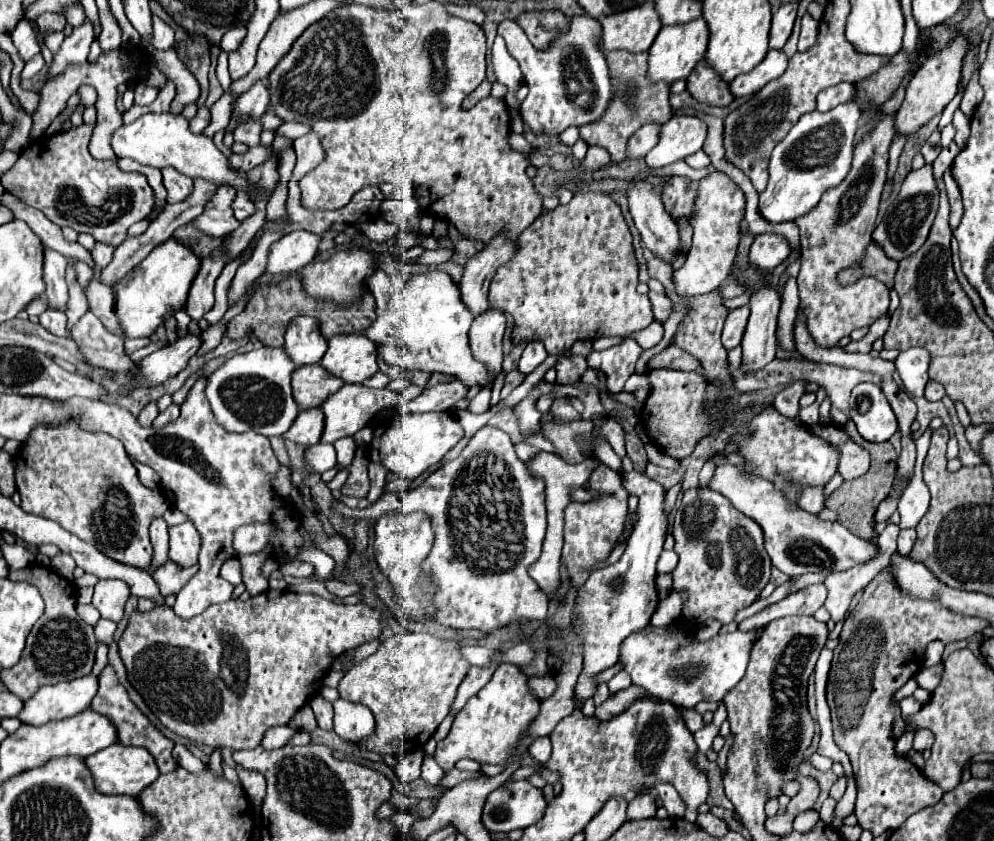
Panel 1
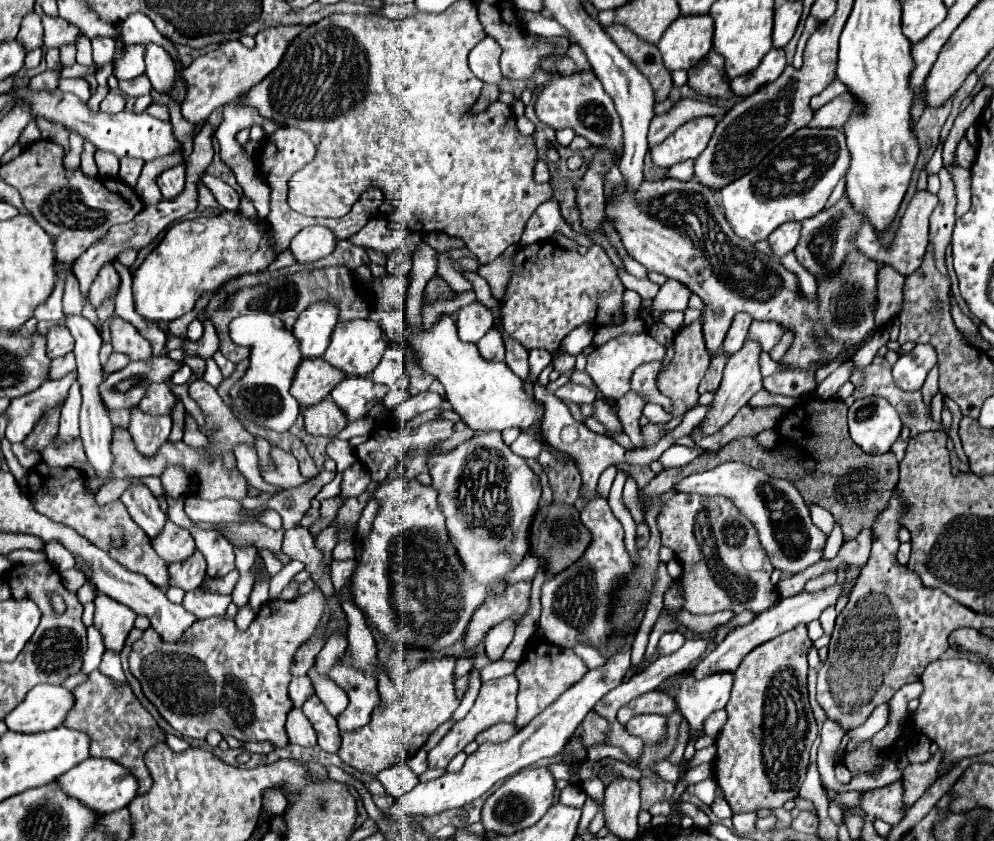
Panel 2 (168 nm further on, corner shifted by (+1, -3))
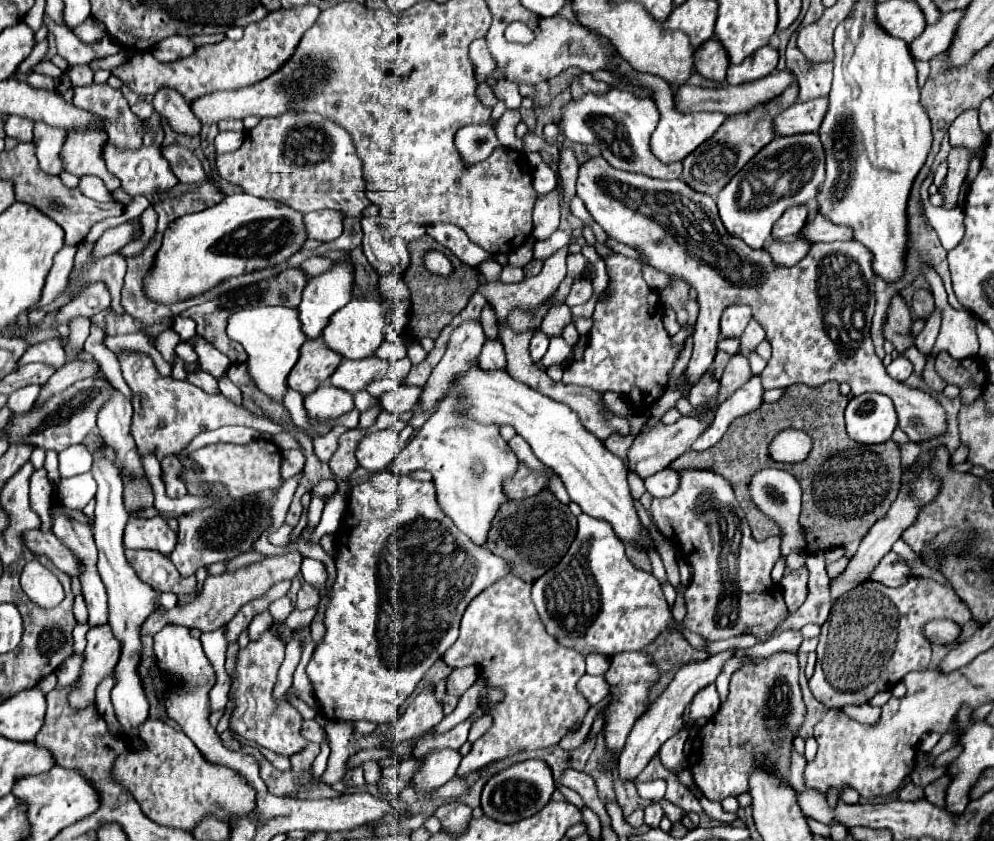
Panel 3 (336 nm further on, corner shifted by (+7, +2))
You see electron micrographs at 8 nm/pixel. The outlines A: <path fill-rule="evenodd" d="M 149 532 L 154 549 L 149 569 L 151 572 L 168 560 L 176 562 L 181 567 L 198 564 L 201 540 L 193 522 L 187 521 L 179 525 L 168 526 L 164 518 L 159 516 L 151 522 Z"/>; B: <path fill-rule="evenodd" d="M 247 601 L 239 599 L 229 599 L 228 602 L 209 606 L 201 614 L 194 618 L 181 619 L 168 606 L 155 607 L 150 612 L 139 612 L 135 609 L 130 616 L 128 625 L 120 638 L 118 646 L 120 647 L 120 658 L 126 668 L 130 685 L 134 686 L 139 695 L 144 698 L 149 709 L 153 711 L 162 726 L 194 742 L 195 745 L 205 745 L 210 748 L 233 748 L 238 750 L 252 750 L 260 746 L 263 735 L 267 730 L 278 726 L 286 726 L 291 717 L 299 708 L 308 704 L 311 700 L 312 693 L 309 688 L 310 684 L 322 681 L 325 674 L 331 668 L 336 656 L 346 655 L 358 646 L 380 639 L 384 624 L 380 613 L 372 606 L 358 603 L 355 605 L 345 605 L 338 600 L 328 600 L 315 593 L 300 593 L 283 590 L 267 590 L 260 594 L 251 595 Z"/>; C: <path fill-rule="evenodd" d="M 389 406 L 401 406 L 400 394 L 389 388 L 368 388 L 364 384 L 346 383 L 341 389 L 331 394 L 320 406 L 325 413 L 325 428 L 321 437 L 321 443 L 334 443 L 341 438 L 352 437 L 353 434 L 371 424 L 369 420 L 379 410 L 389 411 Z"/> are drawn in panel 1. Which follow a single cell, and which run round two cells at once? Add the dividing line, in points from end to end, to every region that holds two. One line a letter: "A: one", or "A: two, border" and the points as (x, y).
A: two, border (168, 526), (167, 557), (169, 559)
B: one
C: one

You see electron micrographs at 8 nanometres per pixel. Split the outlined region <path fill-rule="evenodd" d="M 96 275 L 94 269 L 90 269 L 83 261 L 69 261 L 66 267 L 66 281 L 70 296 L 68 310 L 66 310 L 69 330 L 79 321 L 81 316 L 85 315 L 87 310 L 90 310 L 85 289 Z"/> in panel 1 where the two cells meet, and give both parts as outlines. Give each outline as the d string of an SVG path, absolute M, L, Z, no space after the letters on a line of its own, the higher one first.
M75 260L74 262L75 275L78 281L82 283L84 290L90 285L93 277L96 277L96 272L94 269L90 269L86 262Z
M69 261L68 266L66 267L66 281L70 296L68 310L66 310L68 329L70 330L70 328L79 321L79 318L84 316L87 310L90 310L90 307L86 298L86 291L75 275L73 261Z

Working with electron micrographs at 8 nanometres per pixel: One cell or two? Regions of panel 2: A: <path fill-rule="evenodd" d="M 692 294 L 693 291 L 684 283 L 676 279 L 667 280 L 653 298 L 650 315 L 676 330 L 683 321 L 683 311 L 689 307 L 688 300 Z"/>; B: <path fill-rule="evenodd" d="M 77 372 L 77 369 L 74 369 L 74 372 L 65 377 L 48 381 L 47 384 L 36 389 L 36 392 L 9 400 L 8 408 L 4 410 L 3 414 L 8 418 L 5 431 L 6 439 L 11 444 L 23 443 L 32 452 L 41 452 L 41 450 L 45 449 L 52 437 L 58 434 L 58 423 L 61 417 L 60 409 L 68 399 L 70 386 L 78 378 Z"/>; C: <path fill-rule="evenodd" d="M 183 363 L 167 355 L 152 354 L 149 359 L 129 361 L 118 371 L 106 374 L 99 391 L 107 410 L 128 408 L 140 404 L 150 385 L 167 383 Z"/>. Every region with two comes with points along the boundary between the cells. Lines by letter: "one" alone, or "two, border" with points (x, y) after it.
A: two, border (682, 312), (679, 310), (661, 311), (657, 315), (657, 319)
B: two, border (59, 411), (57, 409), (51, 410), (44, 415), (26, 437), (23, 444)
C: one

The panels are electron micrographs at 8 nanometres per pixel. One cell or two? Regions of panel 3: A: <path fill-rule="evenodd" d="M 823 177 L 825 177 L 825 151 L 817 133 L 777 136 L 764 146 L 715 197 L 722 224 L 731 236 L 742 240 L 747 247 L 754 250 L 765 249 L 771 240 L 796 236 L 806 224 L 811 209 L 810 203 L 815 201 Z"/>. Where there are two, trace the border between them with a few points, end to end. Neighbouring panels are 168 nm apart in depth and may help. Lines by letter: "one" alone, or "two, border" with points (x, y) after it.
A: two, border (809, 203), (800, 203), (789, 207), (773, 224), (770, 233), (772, 239)

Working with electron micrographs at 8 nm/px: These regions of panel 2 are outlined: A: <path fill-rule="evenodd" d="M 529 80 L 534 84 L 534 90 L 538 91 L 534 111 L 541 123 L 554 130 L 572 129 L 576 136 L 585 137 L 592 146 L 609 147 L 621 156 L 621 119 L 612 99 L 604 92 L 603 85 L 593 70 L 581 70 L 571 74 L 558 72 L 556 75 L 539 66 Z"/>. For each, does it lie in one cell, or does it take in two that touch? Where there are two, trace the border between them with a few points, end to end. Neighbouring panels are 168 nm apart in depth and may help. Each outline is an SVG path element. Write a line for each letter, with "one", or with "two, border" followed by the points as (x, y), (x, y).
A: one

